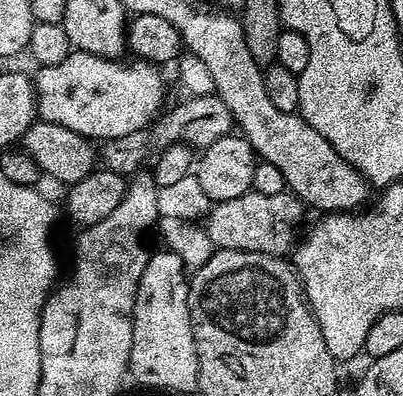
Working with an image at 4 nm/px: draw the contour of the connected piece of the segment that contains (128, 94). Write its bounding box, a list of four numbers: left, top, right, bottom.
[33,50,163,140]

